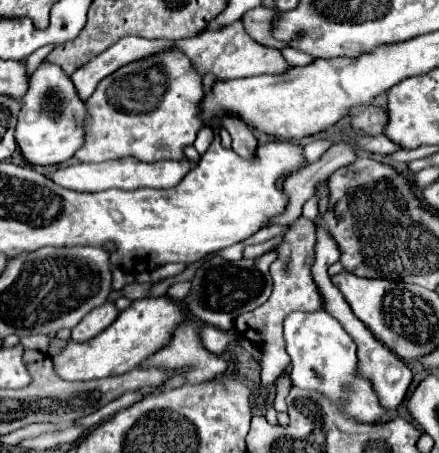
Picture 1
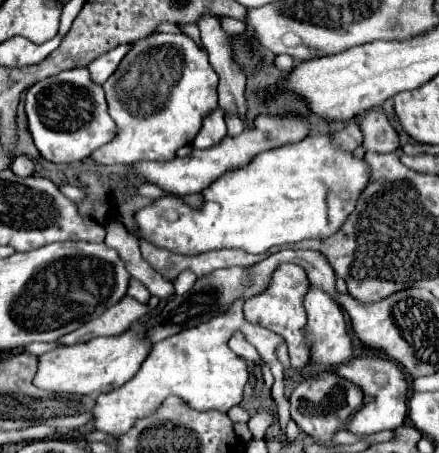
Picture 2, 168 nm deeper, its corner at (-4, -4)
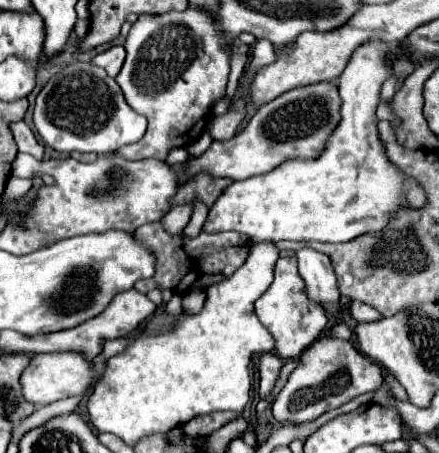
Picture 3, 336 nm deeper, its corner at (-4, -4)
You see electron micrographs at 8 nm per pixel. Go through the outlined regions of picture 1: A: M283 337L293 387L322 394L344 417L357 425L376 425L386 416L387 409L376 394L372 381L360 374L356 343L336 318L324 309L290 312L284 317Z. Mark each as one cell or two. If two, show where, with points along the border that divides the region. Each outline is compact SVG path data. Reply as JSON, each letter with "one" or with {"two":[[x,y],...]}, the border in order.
{"A":"one"}

